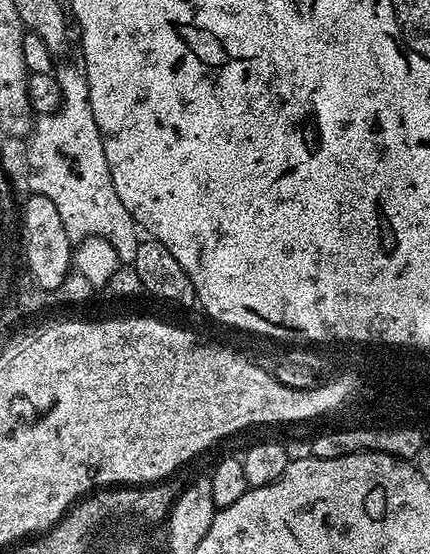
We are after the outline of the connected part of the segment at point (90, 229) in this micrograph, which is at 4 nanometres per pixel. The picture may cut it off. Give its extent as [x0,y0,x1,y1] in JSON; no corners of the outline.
[25,63,139,263]

